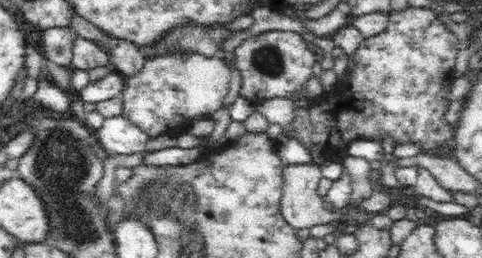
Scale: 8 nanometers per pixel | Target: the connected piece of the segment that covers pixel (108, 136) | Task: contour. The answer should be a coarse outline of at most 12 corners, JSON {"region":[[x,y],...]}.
{"region":[[123,114],[95,132],[108,155],[146,150],[148,135]]}

